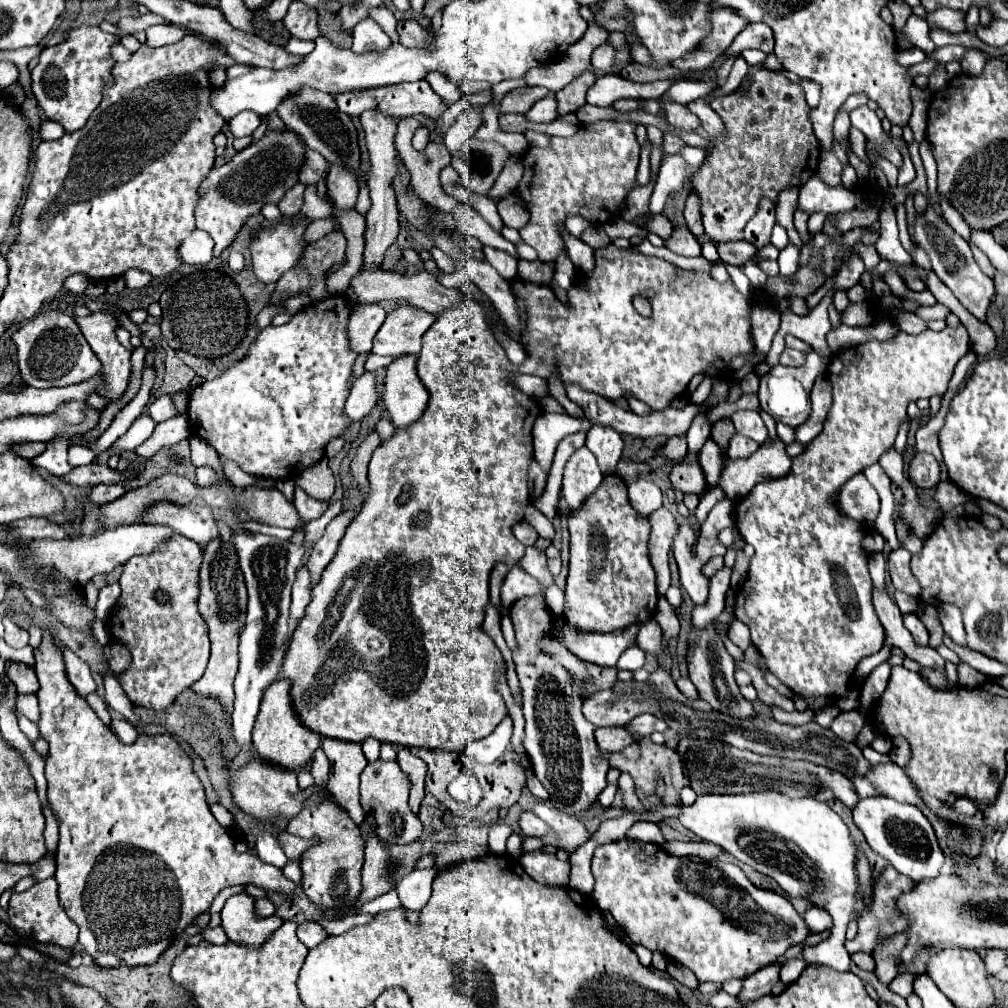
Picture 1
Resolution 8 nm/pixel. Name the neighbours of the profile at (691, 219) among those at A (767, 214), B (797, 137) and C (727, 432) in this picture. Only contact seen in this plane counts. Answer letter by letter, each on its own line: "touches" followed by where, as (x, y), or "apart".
A: apart
B: touches (700, 211)
C: apart

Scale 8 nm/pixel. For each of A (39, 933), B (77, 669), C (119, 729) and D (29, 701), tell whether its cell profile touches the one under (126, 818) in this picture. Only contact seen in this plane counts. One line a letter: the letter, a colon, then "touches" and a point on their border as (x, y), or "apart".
A: touches (65, 911)
B: touches (66, 672)
C: touches (120, 739)
D: touches (38, 707)

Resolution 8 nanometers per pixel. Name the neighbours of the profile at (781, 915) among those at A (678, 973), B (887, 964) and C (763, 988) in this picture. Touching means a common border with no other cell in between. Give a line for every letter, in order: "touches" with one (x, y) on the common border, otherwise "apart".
A: touches (685, 967)
B: apart
C: touches (757, 970)

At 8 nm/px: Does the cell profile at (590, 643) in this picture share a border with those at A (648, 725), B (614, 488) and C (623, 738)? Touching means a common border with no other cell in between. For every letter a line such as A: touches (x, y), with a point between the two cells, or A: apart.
A: apart
B: touches (597, 632)
C: apart

